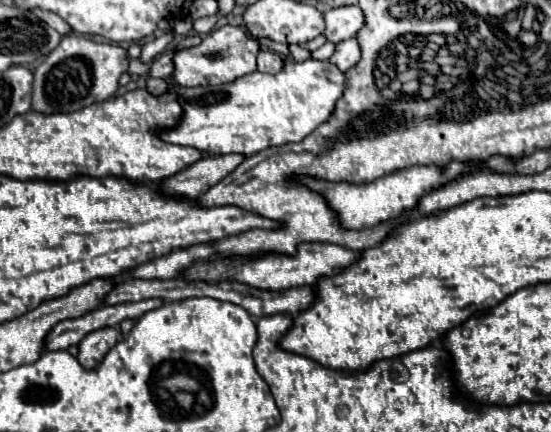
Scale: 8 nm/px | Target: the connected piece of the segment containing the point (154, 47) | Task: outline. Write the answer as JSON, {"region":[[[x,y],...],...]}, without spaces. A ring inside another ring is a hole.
{"region":[[[163,33],[163,35],[147,41],[143,45],[143,51],[141,51],[141,57],[139,57],[141,63],[151,63],[157,55],[161,55],[167,49],[167,45],[171,43],[171,39],[173,39],[173,33]]]}

